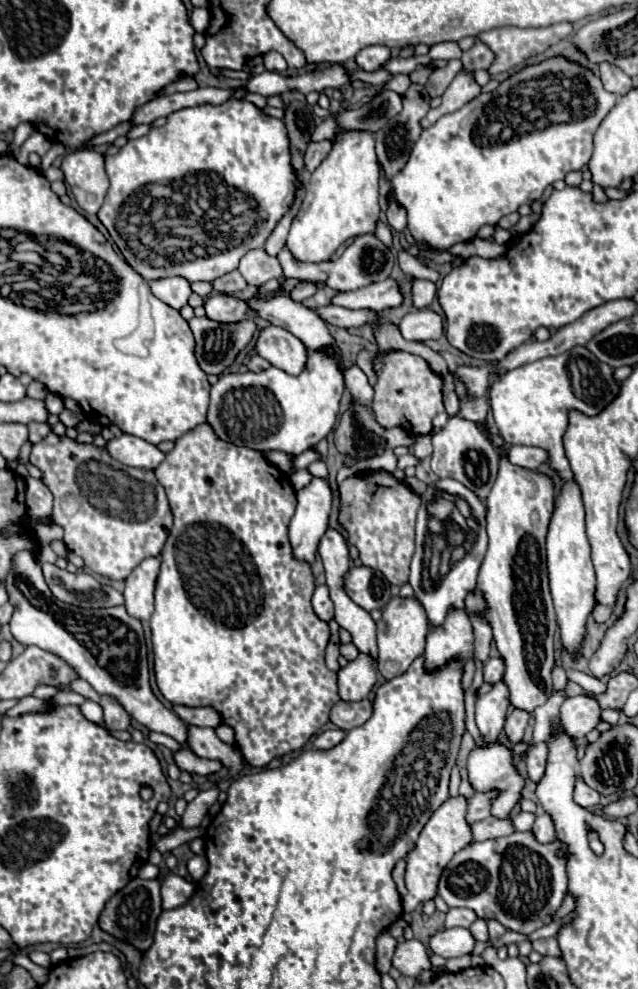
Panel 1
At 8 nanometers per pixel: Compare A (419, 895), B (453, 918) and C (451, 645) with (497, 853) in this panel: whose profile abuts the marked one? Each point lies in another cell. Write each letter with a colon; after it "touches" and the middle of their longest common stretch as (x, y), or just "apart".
A: touches (447, 863)
B: touches (466, 907)
C: apart

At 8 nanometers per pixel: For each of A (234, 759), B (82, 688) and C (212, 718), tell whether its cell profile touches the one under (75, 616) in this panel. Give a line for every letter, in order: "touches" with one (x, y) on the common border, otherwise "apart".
A: touches (185, 734)
B: touches (90, 684)
C: touches (179, 717)

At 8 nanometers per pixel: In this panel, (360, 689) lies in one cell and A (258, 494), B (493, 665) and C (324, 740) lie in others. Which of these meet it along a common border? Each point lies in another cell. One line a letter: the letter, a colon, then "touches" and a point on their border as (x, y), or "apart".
A: touches (337, 686)
B: apart
C: apart

